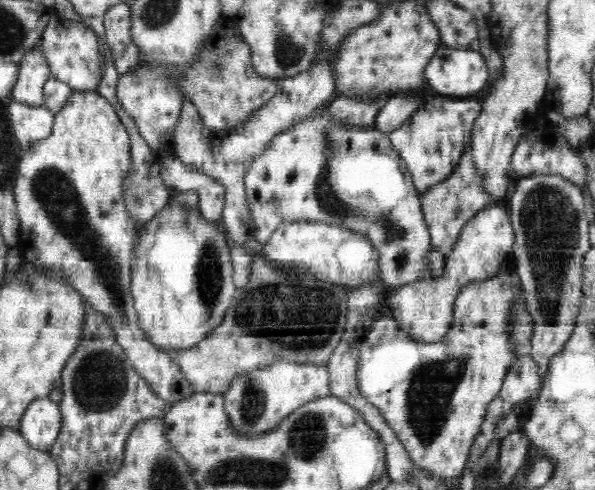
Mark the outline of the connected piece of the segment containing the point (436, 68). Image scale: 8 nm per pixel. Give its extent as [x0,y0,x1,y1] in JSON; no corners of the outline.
[424,44,490,96]

